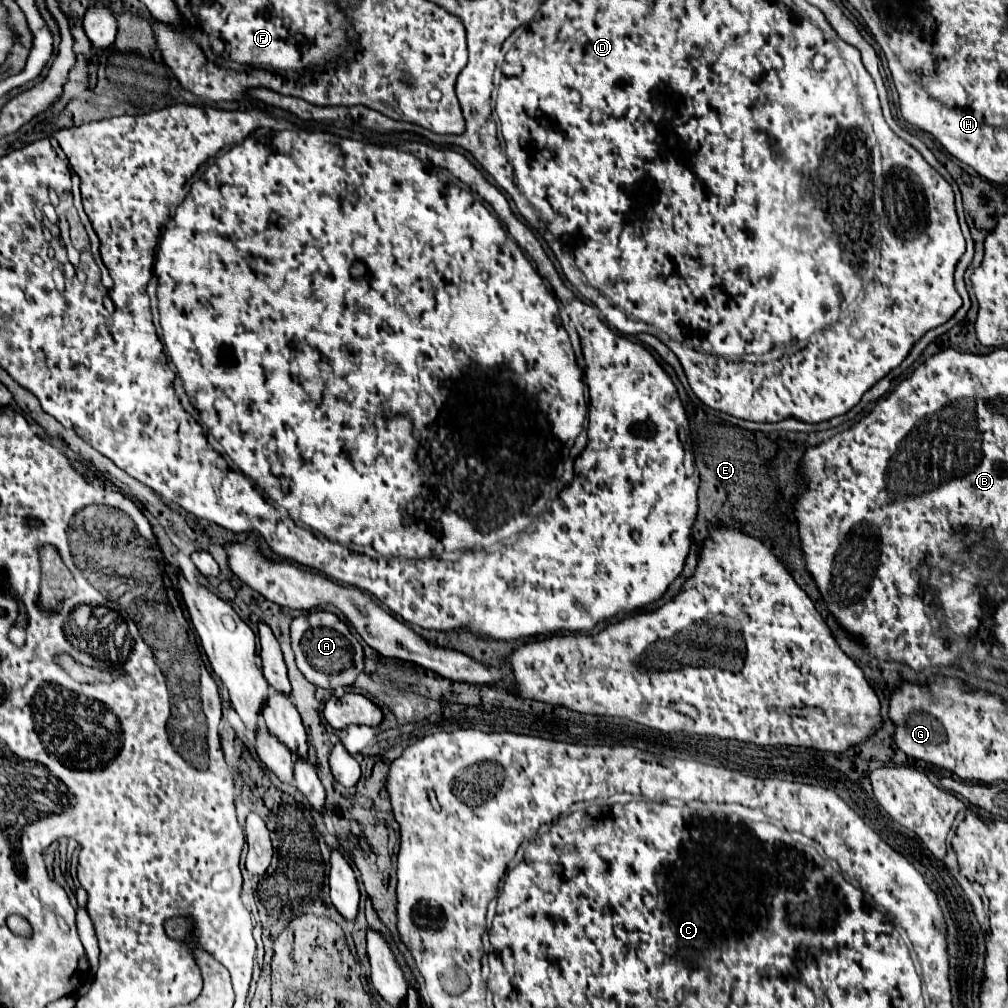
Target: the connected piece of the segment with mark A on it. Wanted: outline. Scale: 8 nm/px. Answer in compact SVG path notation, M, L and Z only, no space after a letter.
M314 611L300 615L292 621L292 649L296 653L296 665L302 675L324 689L350 687L358 673L364 669L364 651L348 623L328 611Z

